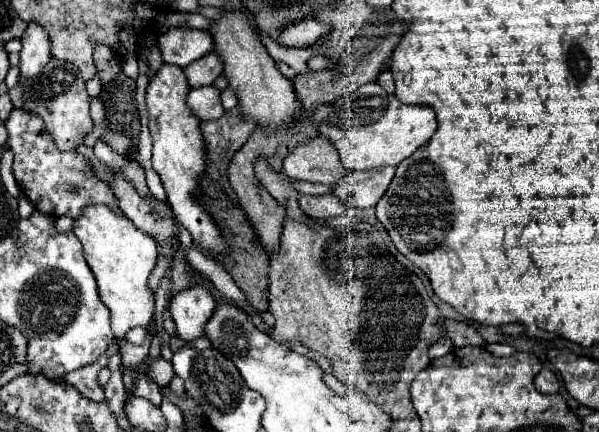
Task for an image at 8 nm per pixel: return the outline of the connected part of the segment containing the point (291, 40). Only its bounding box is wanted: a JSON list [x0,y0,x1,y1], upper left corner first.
[278,18,324,48]

